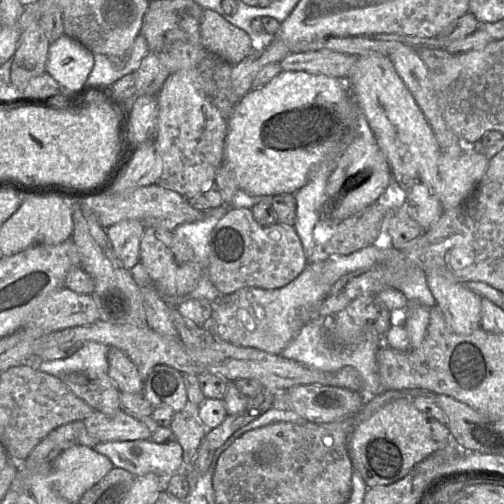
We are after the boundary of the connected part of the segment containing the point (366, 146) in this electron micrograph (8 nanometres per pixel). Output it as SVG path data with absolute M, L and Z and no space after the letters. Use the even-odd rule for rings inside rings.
M363 122L357 129L357 136L342 152L335 170L329 176L324 189L325 200L320 208L320 219L339 223L376 202L391 184L390 165L381 151L371 128Z

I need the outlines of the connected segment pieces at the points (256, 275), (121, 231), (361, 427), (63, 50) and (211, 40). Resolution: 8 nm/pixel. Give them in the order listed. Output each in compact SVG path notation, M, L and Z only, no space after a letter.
M241 189L230 203L235 209L225 214L213 228L206 273L220 292L228 295L246 287L281 288L297 278L307 264L302 242L291 226L279 223L262 226L253 217L251 208L273 196L254 196Z
M137 220L119 221L106 229L113 250L127 269L140 263L140 242L146 227Z
M411 397L395 400L371 417L354 423L347 442L353 470L362 476L368 489L388 486L402 479L420 461L447 446L452 437L446 424L418 410Z
M66 34L49 44L45 70L62 87L83 90L93 67L93 52Z
M204 9L200 31L203 47L232 65L254 52L250 36L213 10Z

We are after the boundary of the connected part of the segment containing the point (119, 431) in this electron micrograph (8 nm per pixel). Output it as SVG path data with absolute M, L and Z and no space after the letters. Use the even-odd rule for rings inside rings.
M94 411L81 422L85 429L79 433L77 443L93 449L100 442L149 440L152 434L143 422L123 411L111 416Z

